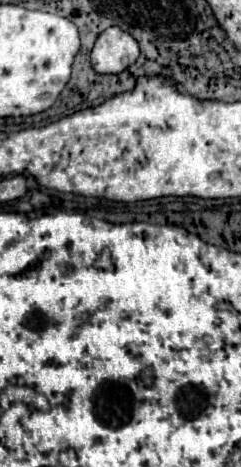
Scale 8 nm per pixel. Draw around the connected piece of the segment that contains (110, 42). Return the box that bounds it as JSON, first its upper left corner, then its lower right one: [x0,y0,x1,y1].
[91,26,137,74]

